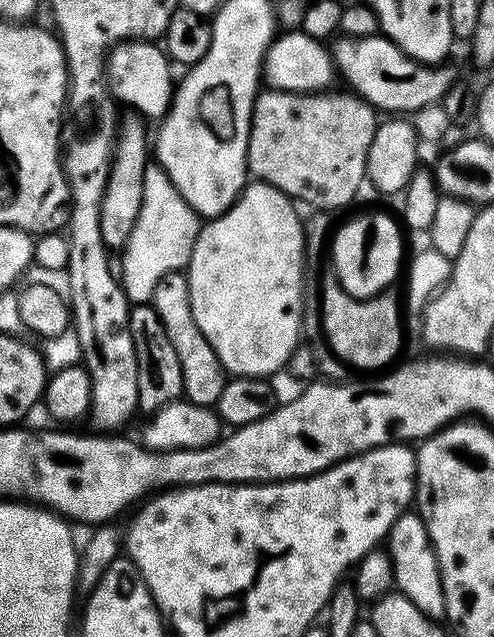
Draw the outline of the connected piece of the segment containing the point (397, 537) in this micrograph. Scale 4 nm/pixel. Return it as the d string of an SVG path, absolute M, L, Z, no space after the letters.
M405 513L397 517L396 524L388 532L386 550L392 561L392 573L395 586L400 594L410 597L426 617L440 621L444 614L444 590L440 566L436 560L436 551L428 536L428 526L416 513Z

